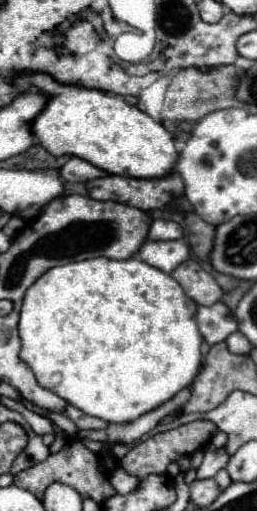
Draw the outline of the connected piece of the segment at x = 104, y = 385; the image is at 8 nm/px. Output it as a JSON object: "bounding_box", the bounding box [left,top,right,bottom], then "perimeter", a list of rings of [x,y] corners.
{"bounding_box":[18,257,202,423],"perimeter":[[[96,257],[96,259],[86,259],[86,261],[80,261],[80,263],[68,263],[68,265],[54,267],[50,271],[46,271],[26,291],[24,303],[22,303],[22,313],[20,313],[20,325],[18,325],[20,339],[22,339],[20,357],[34,371],[36,381],[44,389],[54,391],[56,395],[66,399],[70,405],[82,409],[86,415],[100,417],[108,423],[130,423],[130,421],[138,419],[140,415],[152,411],[160,403],[172,399],[180,389],[188,387],[192,383],[192,379],[198,375],[198,367],[200,367],[200,361],[202,361],[202,353],[200,353],[202,335],[200,335],[198,325],[196,325],[196,307],[198,305],[192,299],[188,299],[188,295],[184,295],[182,287],[170,275],[164,275],[164,271],[156,271],[156,267],[148,267],[148,263],[144,263],[140,259],[114,261],[114,259]]]}

